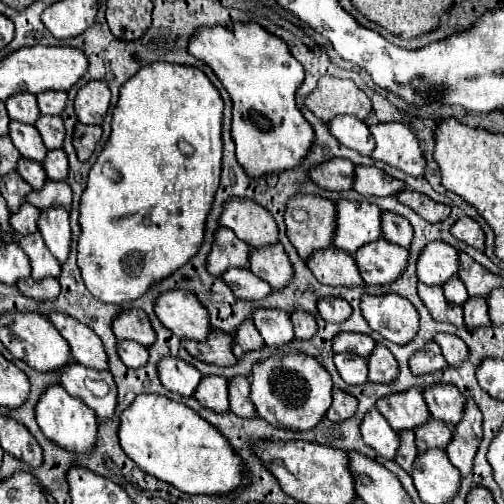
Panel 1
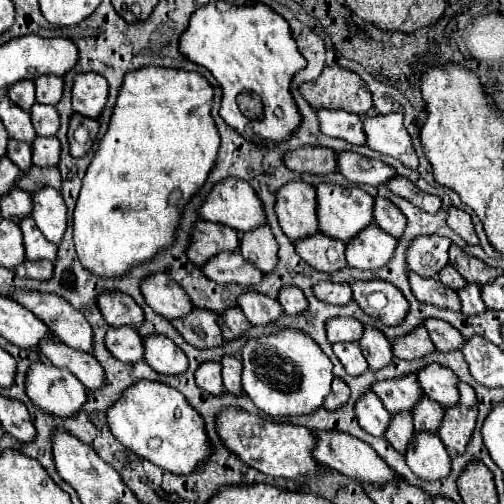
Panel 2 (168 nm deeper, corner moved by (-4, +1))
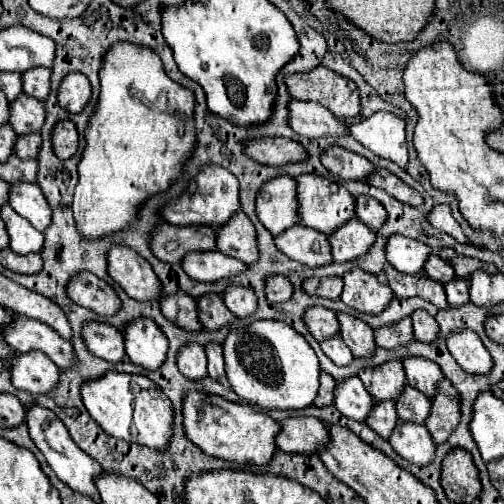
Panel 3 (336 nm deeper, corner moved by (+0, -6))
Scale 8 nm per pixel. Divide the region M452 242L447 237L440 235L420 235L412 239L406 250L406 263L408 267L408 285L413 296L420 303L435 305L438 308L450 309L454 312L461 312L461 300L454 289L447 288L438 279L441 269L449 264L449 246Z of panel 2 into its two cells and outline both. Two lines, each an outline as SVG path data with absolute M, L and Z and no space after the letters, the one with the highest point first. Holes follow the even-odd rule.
M420 235L412 239L406 250L408 270L421 277L438 277L449 264L449 246L452 242L440 235Z
M408 270L408 285L413 296L420 303L435 305L438 308L461 312L461 300L454 289L447 288L438 277L421 277Z

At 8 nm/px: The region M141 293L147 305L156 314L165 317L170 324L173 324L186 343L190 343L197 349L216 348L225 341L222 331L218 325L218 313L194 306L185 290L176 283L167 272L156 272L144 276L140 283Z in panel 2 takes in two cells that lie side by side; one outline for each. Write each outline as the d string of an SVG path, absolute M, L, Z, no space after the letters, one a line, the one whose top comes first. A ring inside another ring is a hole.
M167 272L144 276L140 288L147 305L165 320L184 319L192 313L194 305L190 297Z
M193 306L192 313L184 319L170 320L186 343L197 349L216 348L225 341L218 325L218 313Z

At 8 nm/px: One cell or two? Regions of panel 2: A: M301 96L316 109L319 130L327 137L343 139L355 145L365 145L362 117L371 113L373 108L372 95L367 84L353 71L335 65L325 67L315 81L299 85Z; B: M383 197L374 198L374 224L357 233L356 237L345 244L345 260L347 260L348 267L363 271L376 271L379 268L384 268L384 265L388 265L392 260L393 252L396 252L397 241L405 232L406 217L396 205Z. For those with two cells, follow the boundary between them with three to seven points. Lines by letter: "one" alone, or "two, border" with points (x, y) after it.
A: two, border (316, 110), (319, 108), (348, 110), (361, 117)
B: two, border (374, 224), (386, 232), (398, 239)

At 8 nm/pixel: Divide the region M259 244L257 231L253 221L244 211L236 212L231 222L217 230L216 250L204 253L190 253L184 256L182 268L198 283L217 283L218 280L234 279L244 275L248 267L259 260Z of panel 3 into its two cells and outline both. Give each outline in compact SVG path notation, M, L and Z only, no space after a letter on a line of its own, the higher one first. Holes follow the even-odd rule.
M244 211L236 212L230 223L217 230L216 250L248 267L260 259L255 225Z
M213 250L184 256L182 268L198 283L217 283L218 280L234 279L237 275L244 275L248 266L237 258Z

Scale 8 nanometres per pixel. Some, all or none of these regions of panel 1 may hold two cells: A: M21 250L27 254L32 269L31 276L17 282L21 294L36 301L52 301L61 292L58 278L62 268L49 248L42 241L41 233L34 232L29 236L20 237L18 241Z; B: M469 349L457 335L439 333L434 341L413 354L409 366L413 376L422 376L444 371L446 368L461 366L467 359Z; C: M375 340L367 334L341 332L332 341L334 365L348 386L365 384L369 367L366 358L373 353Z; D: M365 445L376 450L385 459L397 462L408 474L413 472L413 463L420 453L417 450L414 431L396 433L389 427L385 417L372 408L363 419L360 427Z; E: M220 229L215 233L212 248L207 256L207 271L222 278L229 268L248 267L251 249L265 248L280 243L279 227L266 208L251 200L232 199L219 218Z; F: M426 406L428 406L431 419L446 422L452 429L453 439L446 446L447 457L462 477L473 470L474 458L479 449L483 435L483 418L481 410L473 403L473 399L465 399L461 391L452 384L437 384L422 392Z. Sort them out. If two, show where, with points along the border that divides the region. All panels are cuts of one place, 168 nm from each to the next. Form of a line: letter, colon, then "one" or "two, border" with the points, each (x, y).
A: two, border (29, 277), (35, 280), (45, 277), (57, 279)
B: two, border (433, 341), (440, 348), (440, 352), (450, 366)
C: two, border (334, 353), (356, 353), (365, 359)
D: two, border (398, 433), (399, 443), (394, 460)
E: two, border (220, 227), (228, 227), (252, 248)
F: two, border (466, 399), (460, 420), (451, 428)

